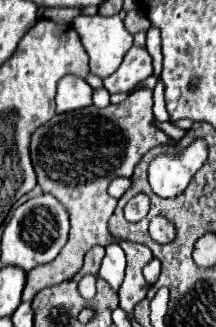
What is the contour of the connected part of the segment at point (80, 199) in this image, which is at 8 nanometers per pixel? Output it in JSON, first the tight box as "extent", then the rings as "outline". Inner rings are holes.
{"extent":[22,89,168,303],"outline":[[[136,89],[120,105],[108,105],[104,109],[90,105],[80,111],[58,113],[34,131],[30,157],[38,177],[38,187],[44,193],[54,195],[68,211],[70,237],[56,261],[28,271],[22,301],[30,303],[38,291],[60,285],[76,275],[82,267],[86,249],[116,241],[108,233],[108,219],[112,217],[118,200],[110,197],[106,189],[112,179],[130,177],[136,163],[154,145],[168,143],[168,135],[154,127],[152,119],[152,91]]]}

